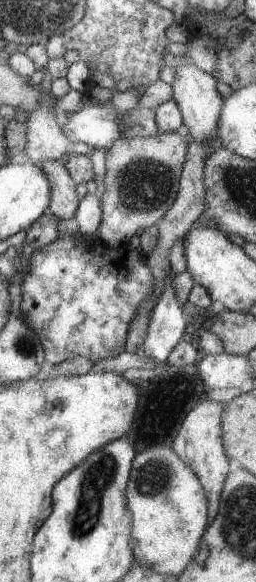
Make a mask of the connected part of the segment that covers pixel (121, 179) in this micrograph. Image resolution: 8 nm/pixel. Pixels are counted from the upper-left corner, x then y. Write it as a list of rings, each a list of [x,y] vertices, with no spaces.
[[[180,131],[113,142],[105,156],[105,194],[100,199],[103,215],[96,234],[98,242],[111,247],[129,242],[140,228],[157,224],[170,210],[180,188],[188,145]]]

